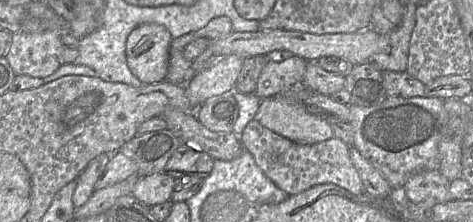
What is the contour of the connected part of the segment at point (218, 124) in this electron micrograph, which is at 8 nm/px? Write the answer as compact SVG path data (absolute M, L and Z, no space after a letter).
M231 90L205 101L195 111L198 121L214 132L232 132L239 115L239 107L233 94Z

